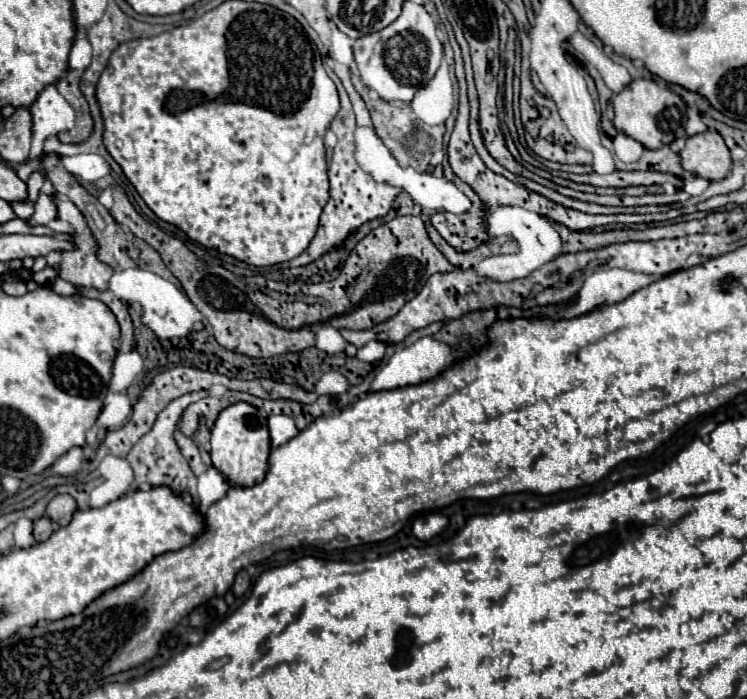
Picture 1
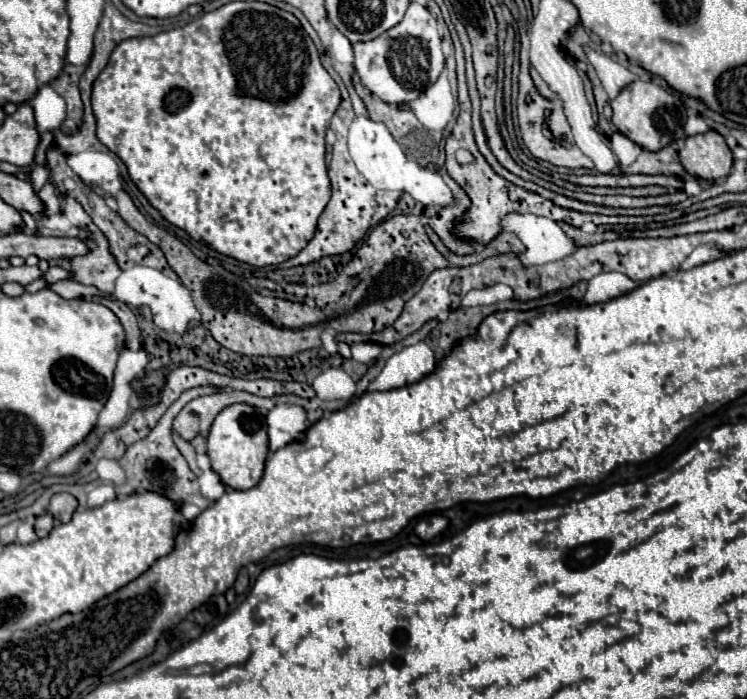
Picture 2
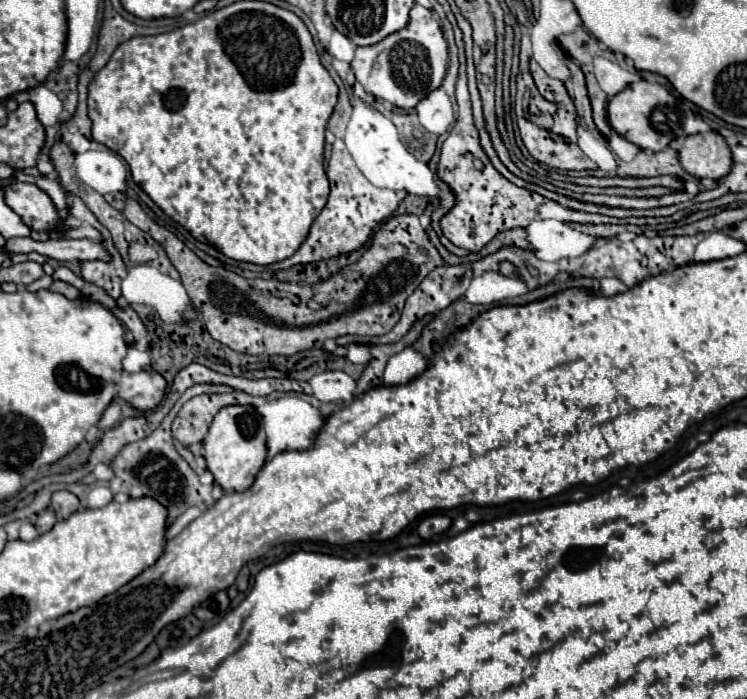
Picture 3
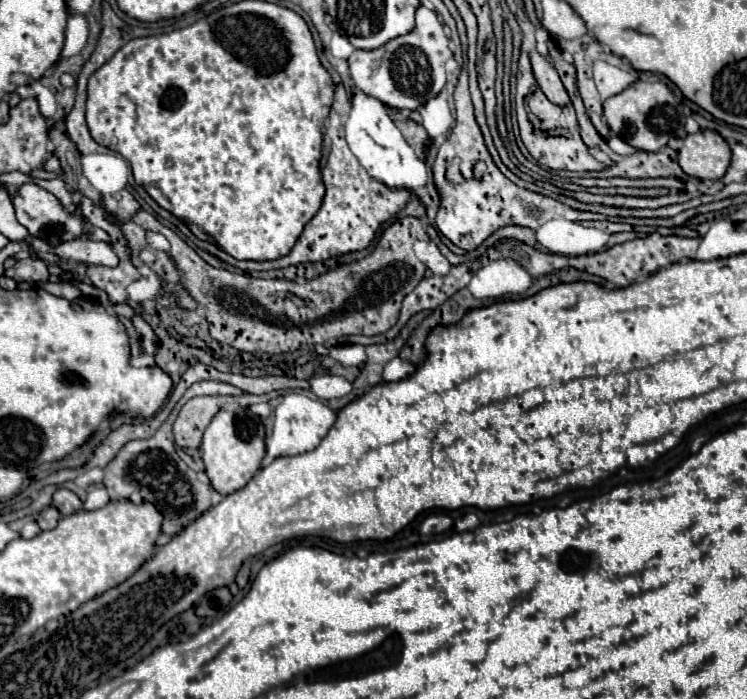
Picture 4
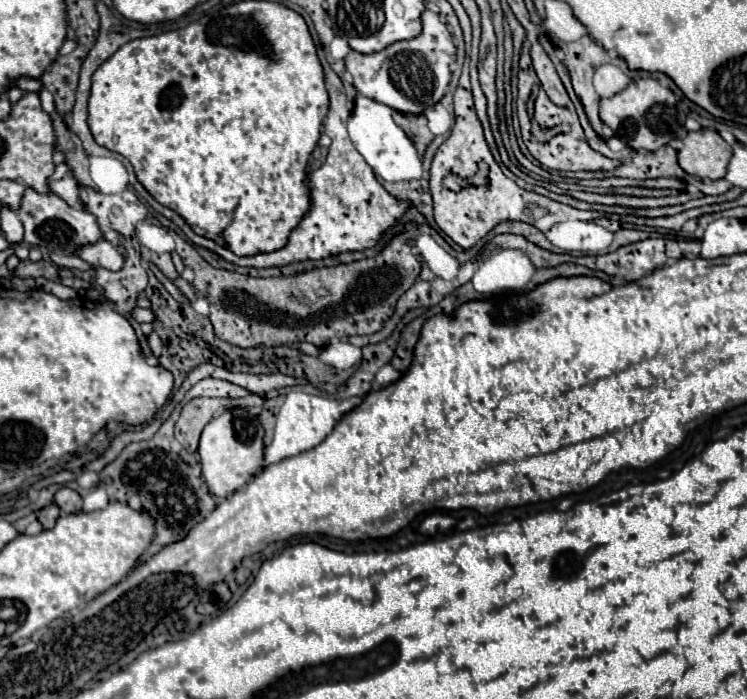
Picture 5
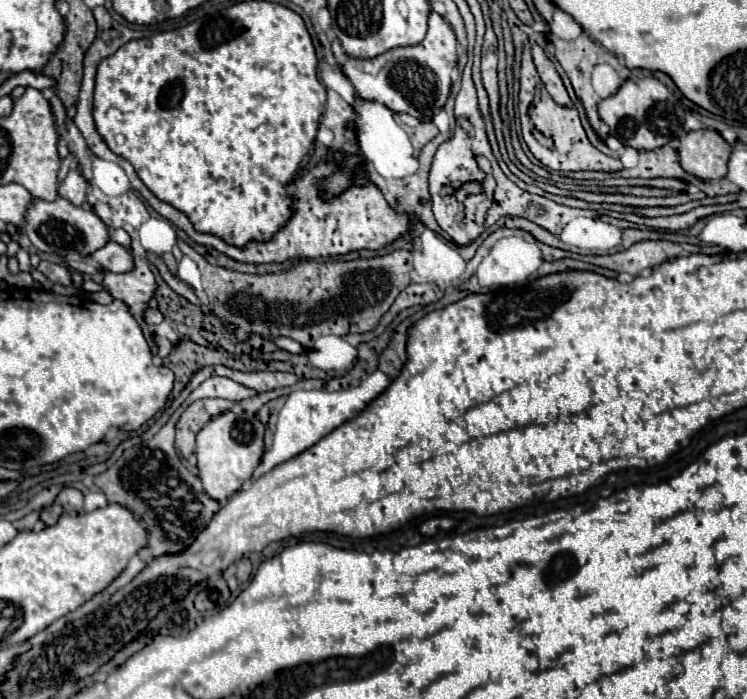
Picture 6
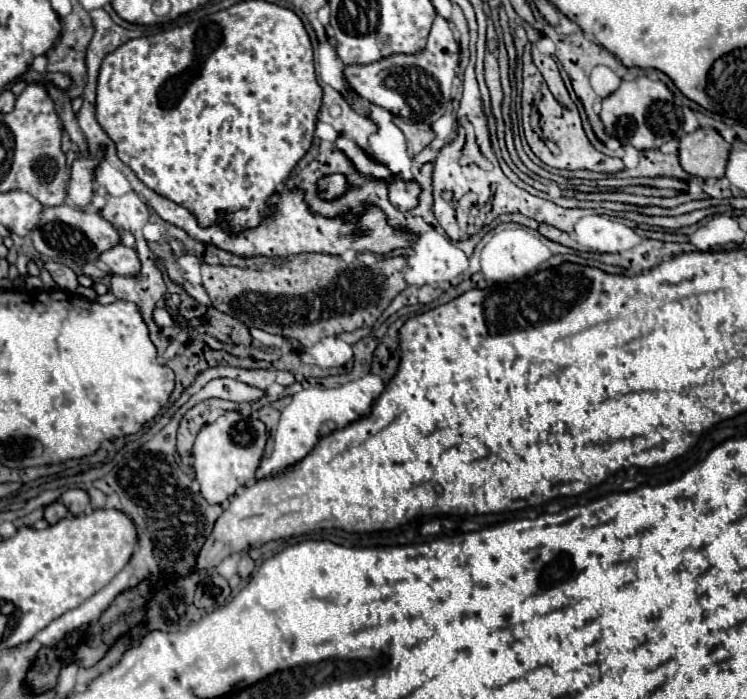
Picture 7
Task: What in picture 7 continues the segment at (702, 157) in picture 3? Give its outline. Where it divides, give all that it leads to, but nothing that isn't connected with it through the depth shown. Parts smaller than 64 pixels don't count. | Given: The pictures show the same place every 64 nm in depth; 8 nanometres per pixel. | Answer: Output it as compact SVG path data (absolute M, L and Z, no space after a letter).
M698 128L680 138L680 166L698 178L722 178L730 144L714 128Z

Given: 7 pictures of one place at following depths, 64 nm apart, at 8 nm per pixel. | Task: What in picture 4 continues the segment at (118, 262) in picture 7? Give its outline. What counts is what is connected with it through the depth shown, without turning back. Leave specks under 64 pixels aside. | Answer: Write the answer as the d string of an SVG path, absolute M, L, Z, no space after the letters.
M90 238L84 240L72 240L72 244L60 244L60 248L54 248L54 252L62 260L76 260L86 266L100 264L100 266L118 266L118 256L114 254L112 246L108 242L96 242Z

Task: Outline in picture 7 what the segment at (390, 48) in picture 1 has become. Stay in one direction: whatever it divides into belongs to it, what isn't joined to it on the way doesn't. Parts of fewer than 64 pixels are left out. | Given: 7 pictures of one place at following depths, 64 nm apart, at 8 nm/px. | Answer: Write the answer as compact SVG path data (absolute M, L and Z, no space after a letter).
M436 16L426 50L420 56L388 56L388 60L380 60L376 64L366 66L348 66L344 68L344 76L350 88L394 116L420 120L432 126L442 114L448 112L452 102L452 82L456 78L458 68L458 42L450 28L450 22L442 16Z

